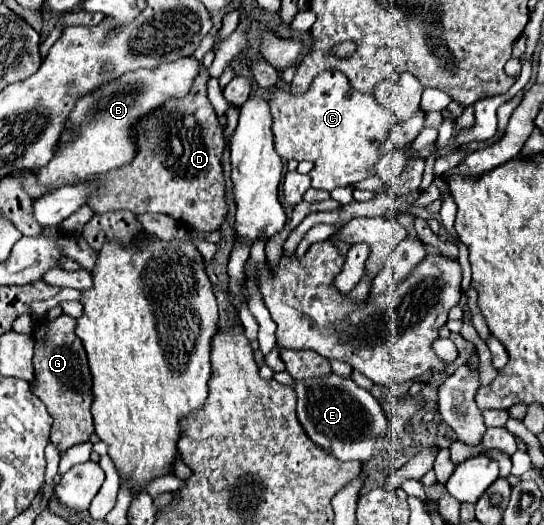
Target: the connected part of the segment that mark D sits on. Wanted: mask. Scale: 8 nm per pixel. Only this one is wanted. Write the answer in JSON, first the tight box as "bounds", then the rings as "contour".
{"bounds":[87,69,227,233],"contour":[[[203,69],[199,77],[195,79],[189,97],[167,101],[161,109],[157,109],[155,113],[151,113],[139,123],[137,127],[139,153],[135,155],[135,159],[127,167],[121,167],[97,177],[99,181],[103,181],[103,189],[97,195],[93,195],[91,201],[87,203],[95,213],[119,211],[119,209],[131,209],[135,215],[163,213],[183,225],[197,229],[199,233],[211,233],[223,225],[227,217],[225,177],[223,177],[223,167],[221,167],[225,137],[223,137],[223,127],[215,115],[215,109],[207,99],[209,77],[211,77],[209,71]]]}

